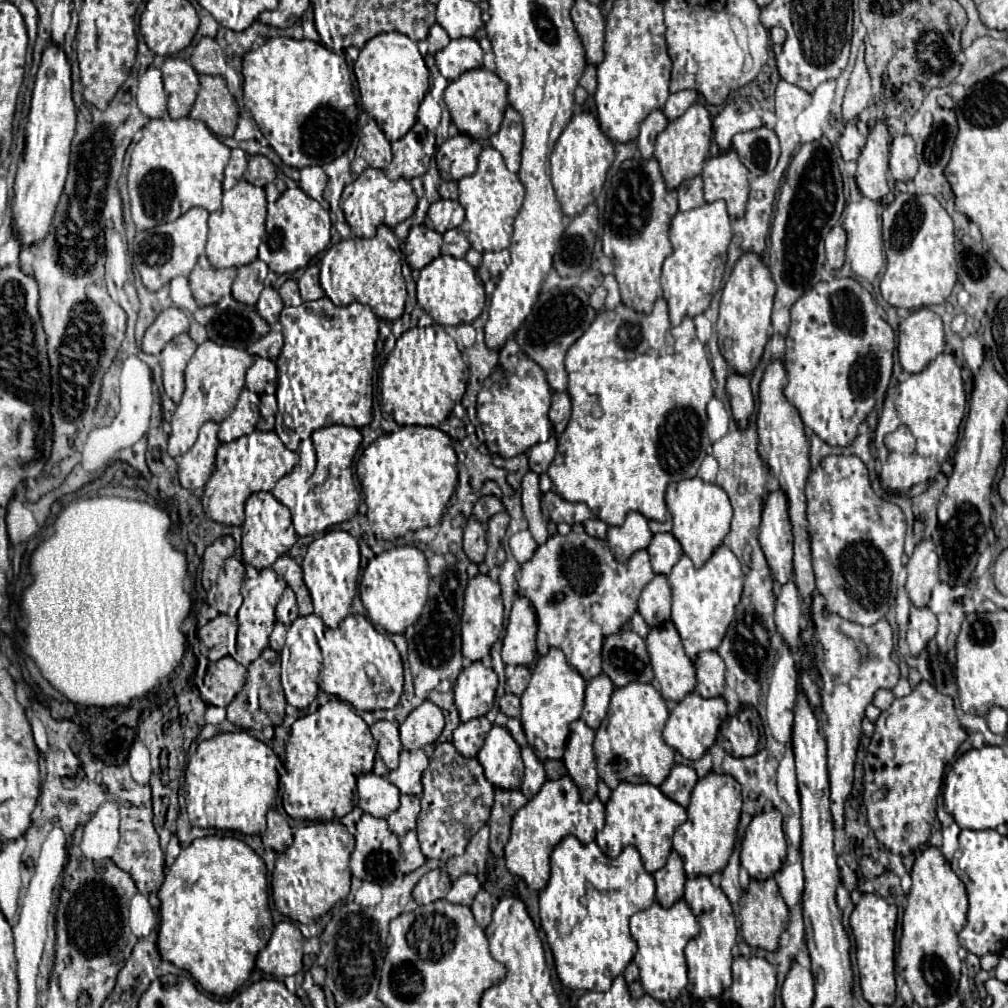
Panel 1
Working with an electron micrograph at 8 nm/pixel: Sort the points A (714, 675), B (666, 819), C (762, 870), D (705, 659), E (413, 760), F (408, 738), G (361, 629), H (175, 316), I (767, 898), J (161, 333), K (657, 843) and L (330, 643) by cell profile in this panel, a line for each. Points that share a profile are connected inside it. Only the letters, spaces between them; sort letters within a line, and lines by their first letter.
A D
B K
C
E
F
G L
H J
I

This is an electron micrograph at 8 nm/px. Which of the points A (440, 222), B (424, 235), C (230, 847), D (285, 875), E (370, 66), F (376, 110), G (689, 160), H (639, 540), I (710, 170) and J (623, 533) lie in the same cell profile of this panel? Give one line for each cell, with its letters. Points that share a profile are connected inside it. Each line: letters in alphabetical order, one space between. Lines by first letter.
A
B
C
D
E F
G
H J
I

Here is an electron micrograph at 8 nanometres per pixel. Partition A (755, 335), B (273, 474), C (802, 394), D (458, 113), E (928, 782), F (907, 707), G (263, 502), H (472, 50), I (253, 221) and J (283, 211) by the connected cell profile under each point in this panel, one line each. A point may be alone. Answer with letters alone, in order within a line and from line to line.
A
B
C
D
E F
G
H
I
J

